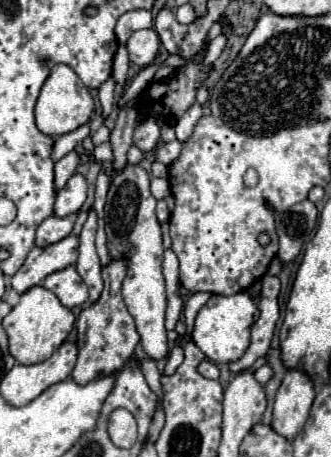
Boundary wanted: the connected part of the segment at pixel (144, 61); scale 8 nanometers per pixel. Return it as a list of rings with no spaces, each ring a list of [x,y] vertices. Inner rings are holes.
[[[155,29],[135,31],[125,43],[125,47],[129,51],[129,59],[139,67],[145,67],[155,59],[159,45],[161,45],[161,41],[159,41],[159,35],[155,33]]]

